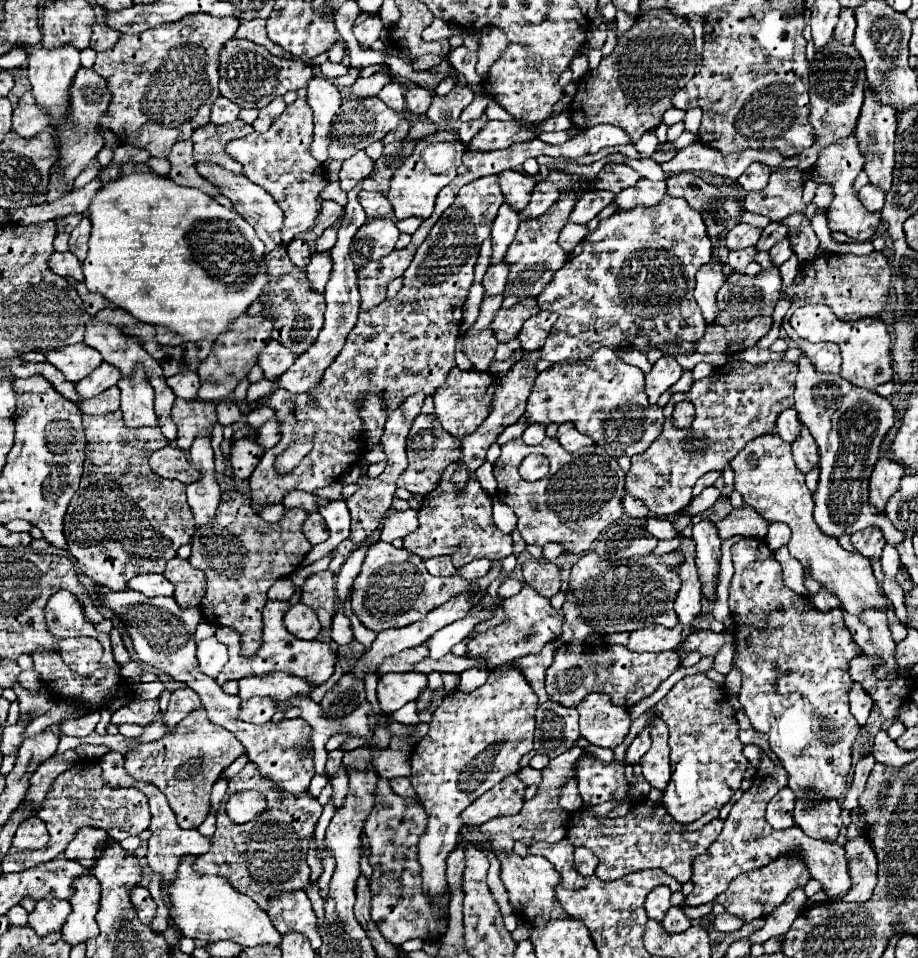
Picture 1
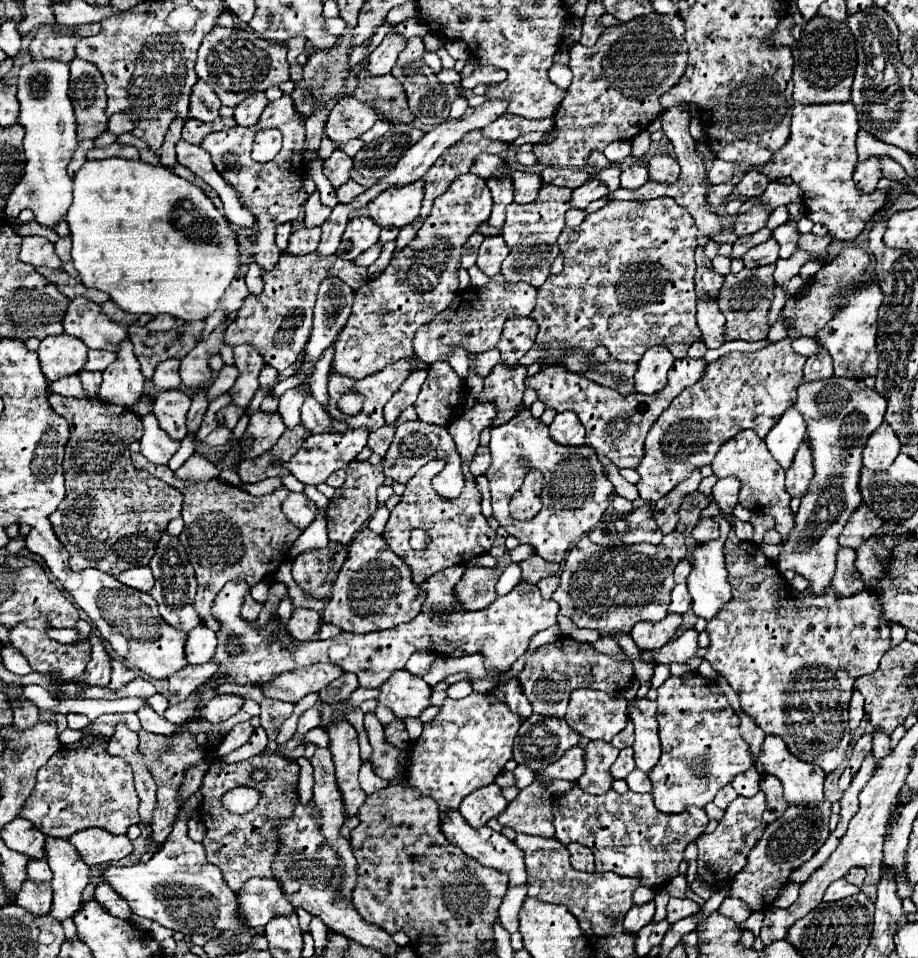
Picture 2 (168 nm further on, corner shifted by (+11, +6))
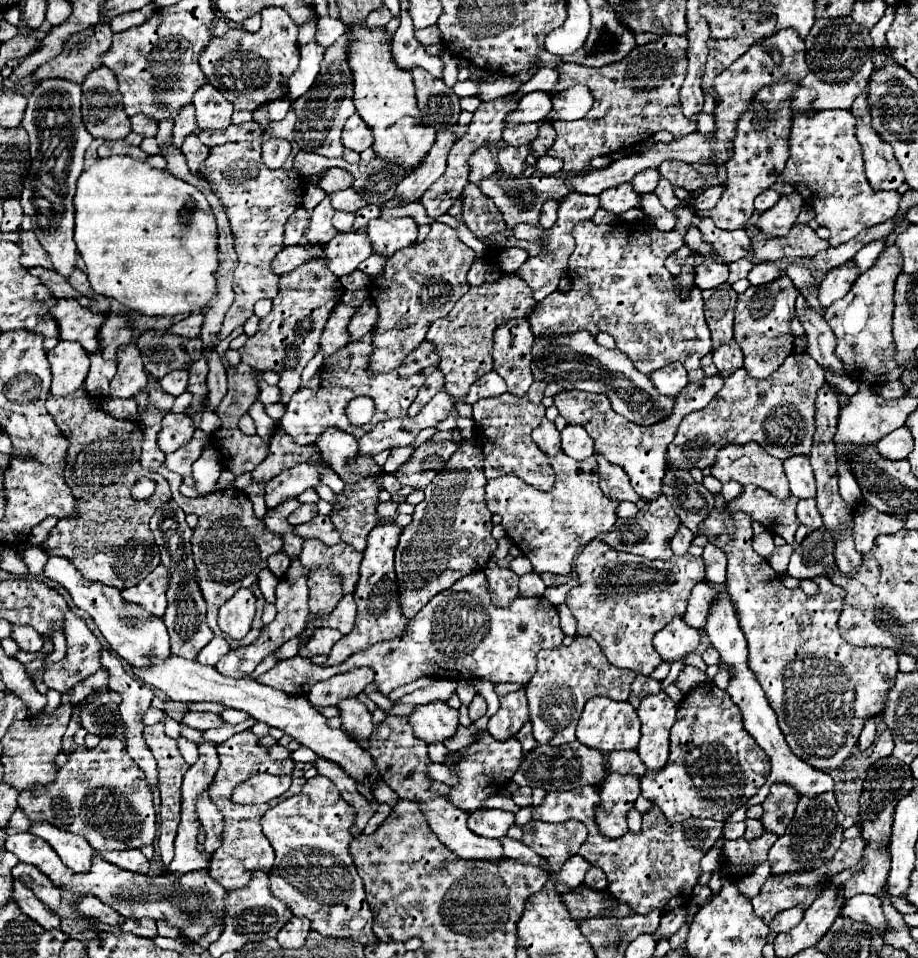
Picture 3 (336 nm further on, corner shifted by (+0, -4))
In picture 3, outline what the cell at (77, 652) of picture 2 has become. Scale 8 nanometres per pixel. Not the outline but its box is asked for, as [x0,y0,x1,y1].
[10,627,42,651]

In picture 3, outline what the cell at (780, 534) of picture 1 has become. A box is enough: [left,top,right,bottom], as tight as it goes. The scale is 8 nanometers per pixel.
[768,545,794,573]

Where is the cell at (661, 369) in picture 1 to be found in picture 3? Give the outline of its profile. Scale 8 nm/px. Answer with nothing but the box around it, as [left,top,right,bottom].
[650,363,688,395]

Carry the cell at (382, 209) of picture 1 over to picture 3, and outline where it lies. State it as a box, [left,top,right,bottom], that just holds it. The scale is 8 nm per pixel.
[330,187,366,213]

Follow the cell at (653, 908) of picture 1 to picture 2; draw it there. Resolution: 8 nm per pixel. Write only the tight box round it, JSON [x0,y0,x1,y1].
[623,901,655,933]

